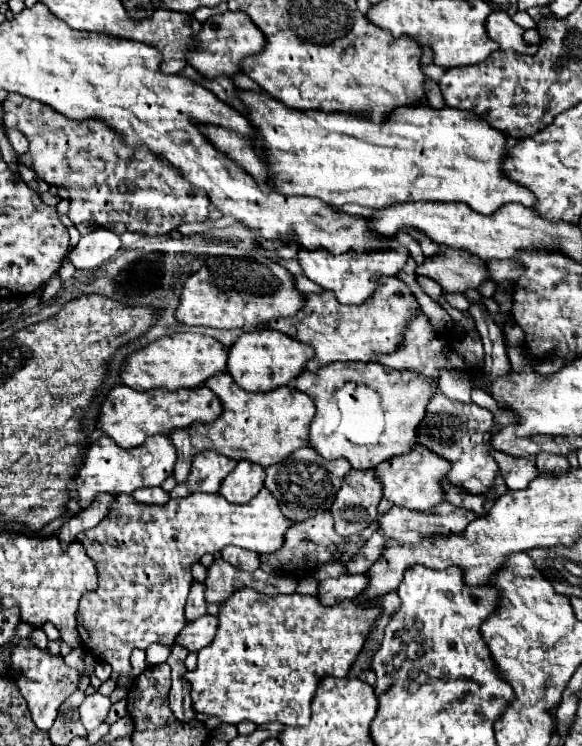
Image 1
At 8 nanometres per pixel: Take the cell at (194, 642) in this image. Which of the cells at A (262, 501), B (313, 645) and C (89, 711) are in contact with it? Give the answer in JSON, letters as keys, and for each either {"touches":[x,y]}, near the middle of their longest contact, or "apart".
{"A":{"touches":[178,633]},"B":{"touches":[214,635]},"C":"apart"}

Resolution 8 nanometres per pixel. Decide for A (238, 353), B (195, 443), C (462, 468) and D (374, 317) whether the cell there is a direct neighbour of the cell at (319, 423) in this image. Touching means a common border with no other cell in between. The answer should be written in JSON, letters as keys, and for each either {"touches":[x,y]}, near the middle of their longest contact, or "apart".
{"A":{"touches":[296,376]},"B":{"touches":[314,409]},"C":{"touches":[423,418]},"D":{"touches":[337,361]}}

